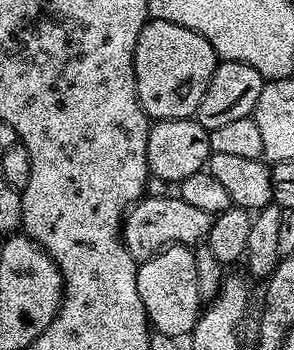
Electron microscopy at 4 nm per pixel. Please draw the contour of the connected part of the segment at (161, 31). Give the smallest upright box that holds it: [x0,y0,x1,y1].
[134,19,218,121]

